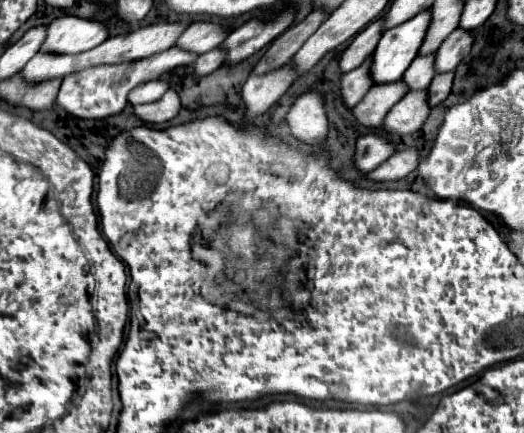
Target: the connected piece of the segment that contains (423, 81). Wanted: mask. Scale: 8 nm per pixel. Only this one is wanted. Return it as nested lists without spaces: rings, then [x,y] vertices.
[[[435,55],[415,57],[409,69],[403,73],[403,83],[409,87],[409,91],[427,89],[431,85],[431,79],[435,77],[435,71],[431,71],[431,59],[435,59]]]

